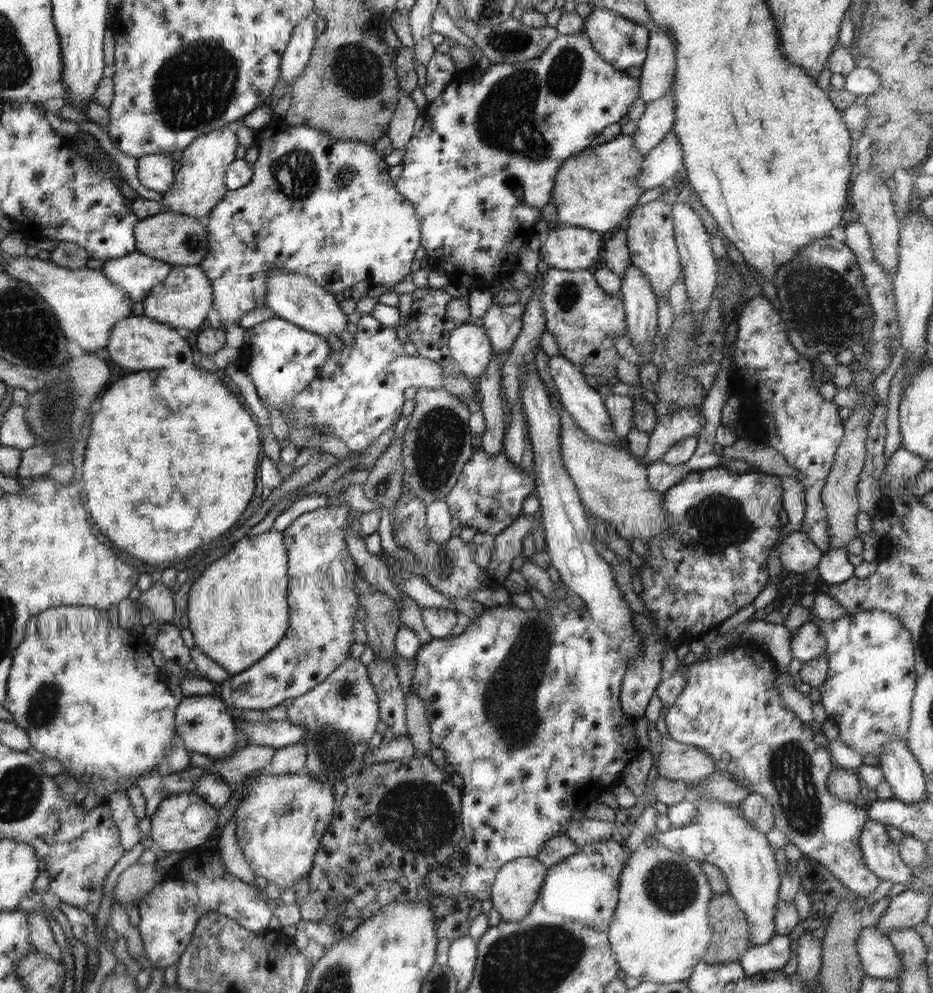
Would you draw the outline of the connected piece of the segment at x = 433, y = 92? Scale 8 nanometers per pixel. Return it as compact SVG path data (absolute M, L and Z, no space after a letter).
M438 52L427 62L427 83L423 88L428 101L438 98L445 92L458 71L448 54Z

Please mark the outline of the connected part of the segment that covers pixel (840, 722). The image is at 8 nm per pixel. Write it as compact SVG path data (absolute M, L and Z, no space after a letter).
M882 610L848 614L838 620L827 621L812 613L809 622L814 623L827 640L828 670L826 680L818 687L822 696L827 718L839 728L839 739L861 755L878 758L885 744L893 738L907 742L910 726L912 701L915 695L915 644L911 632L899 617Z

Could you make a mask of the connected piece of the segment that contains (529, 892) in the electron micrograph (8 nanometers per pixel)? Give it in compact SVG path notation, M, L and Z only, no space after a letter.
M520 857L502 866L493 883L493 908L507 922L522 920L537 904L548 870L538 857Z

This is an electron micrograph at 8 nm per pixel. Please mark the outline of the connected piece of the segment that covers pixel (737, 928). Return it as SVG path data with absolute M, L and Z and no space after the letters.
M715 893L709 904L709 923L714 928L713 938L703 961L706 964L722 964L725 962L736 962L751 947L750 932L751 924L747 921L746 913L738 906L735 898L730 893Z

